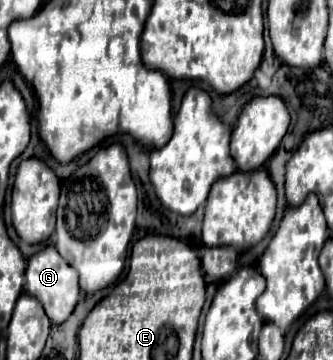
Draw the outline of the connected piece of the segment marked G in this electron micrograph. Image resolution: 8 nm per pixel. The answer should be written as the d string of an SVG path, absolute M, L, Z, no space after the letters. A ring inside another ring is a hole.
M46 246L44 250L30 256L28 268L26 268L26 288L24 290L42 302L52 324L62 324L72 314L78 302L78 292L80 292L78 272L70 264L66 264L66 260L60 256L60 252L54 246Z

